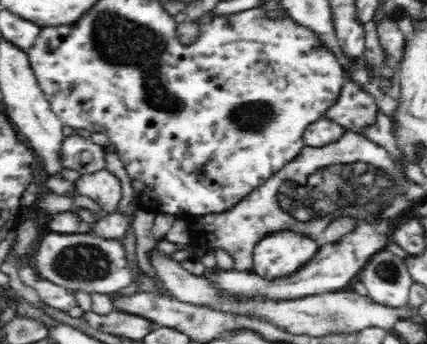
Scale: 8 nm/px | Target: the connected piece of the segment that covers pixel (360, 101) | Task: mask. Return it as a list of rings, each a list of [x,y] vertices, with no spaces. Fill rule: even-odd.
[[[346,81],[337,102],[326,112],[324,118],[340,123],[345,131],[358,133],[368,130],[378,114],[374,98],[356,83]]]

